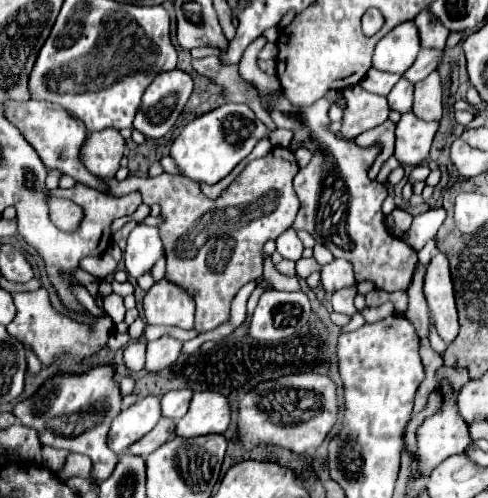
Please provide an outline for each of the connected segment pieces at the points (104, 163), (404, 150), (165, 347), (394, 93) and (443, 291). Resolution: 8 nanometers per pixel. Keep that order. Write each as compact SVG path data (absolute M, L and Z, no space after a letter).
M113 127L89 133L81 147L81 163L97 177L115 177L123 157L125 139Z
M413 111L401 115L401 121L397 123L395 157L403 165L419 165L429 155L437 127L437 121L423 121Z
M165 335L165 337L157 339L157 341L149 341L147 343L147 363L145 363L145 369L149 373L153 373L153 371L161 371L161 369L173 365L175 359L181 353L181 347L183 347L183 341L173 339L169 335Z
M401 77L397 81L397 85L391 89L391 93L387 95L387 99L389 99L391 109L395 109L399 113L409 111L413 105L413 83Z
M439 249L427 265L423 291L427 297L429 311L435 319L437 333L449 345L457 337L459 323L457 323L455 291L453 291L451 271L449 271L449 261L447 261L447 255Z

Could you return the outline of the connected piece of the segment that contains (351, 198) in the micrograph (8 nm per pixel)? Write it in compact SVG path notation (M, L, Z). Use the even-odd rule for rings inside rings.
M283 93L271 101L271 119L281 129L291 129L291 143L305 147L313 153L307 167L299 169L295 177L295 191L301 201L301 209L293 227L305 229L313 239L325 245L337 259L347 259L355 267L357 281L373 281L377 289L387 293L405 291L413 277L413 267L417 263L417 251L395 237L381 213L381 203L387 197L387 185L367 177L367 167L375 159L373 149L363 149L355 141L335 135L329 125L329 107L333 99L321 97L309 107L295 107Z

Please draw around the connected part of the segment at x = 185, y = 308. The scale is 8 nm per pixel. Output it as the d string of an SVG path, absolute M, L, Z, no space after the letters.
M167 277L155 281L147 291L143 309L149 325L175 325L181 329L193 329L195 301L183 287Z

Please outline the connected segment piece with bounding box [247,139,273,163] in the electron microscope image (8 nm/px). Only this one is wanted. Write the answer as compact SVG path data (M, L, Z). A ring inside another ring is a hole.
M261 139L259 143L257 143L257 147L249 153L249 159L247 159L247 163L249 161L253 161L253 159L259 159L259 157L265 157L269 151L273 149L273 145L271 145L271 141L269 139Z

